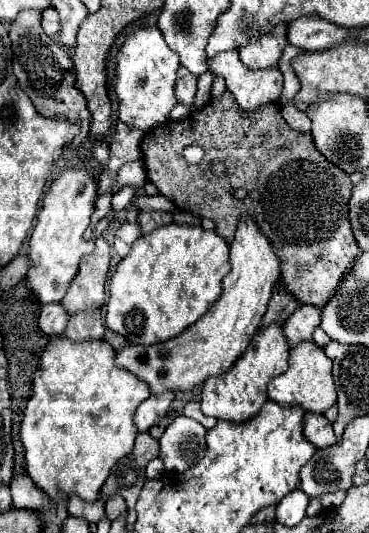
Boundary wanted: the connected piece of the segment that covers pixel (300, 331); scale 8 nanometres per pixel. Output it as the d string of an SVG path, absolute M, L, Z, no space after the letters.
M300 305L284 323L284 335L290 347L300 341L310 341L318 325L320 325L320 309L314 305Z

